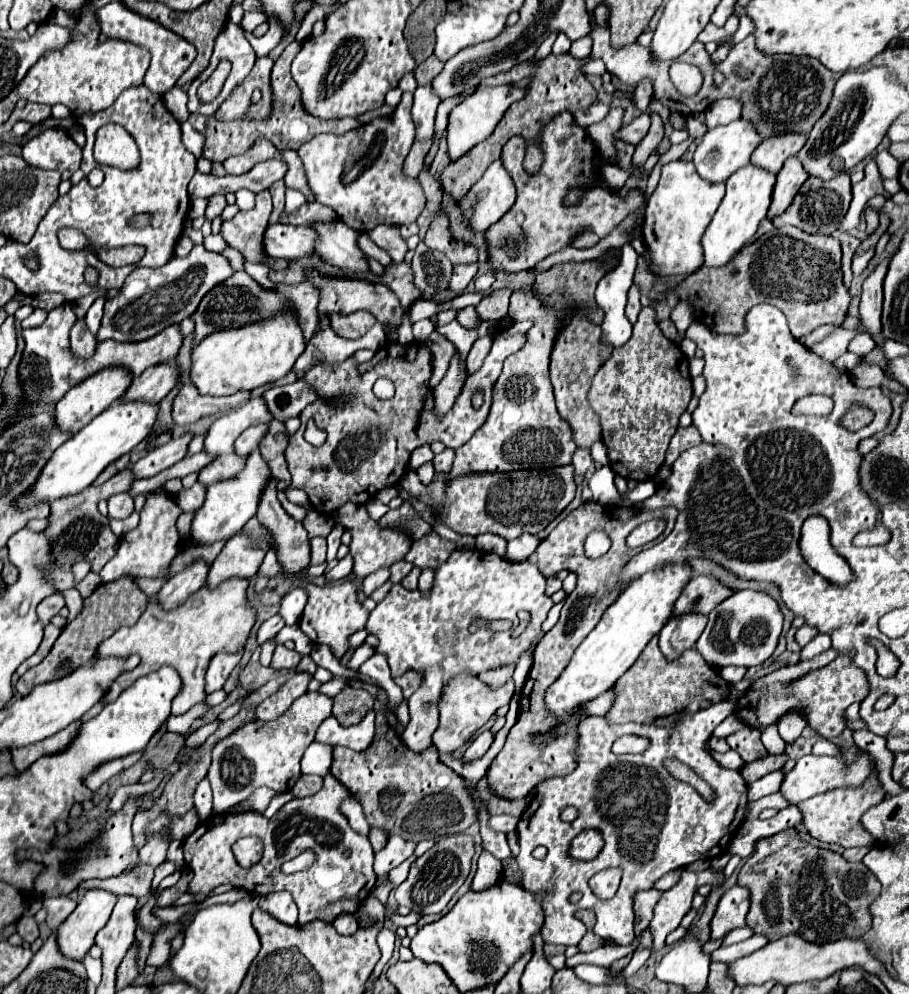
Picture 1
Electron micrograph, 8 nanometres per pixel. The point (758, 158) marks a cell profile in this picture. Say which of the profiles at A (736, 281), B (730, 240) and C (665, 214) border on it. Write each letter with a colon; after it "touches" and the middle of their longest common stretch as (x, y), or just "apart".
A: apart
B: touches (763, 168)
C: apart

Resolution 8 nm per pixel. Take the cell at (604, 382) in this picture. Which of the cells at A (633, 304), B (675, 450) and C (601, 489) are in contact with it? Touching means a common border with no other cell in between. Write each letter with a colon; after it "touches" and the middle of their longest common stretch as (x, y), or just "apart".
A: touches (637, 316)
B: touches (668, 445)
C: touches (612, 469)

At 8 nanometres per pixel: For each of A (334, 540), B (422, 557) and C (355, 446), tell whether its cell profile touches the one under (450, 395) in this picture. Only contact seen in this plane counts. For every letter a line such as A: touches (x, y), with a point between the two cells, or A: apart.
A: apart
B: apart
C: touches (450, 407)

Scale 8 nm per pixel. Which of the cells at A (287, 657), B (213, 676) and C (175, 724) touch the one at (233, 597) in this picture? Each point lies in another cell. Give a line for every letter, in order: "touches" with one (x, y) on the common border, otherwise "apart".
A: apart
B: touches (209, 664)
C: touches (187, 710)

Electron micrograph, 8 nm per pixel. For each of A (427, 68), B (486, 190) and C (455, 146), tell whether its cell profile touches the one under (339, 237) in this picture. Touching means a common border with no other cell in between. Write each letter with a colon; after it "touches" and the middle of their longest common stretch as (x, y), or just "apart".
A: apart
B: apart
C: apart

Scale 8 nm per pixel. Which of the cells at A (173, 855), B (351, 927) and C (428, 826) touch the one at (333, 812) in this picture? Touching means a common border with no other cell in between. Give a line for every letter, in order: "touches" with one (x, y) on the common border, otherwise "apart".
A: touches (183, 854)
B: touches (341, 915)
C: touches (344, 784)

